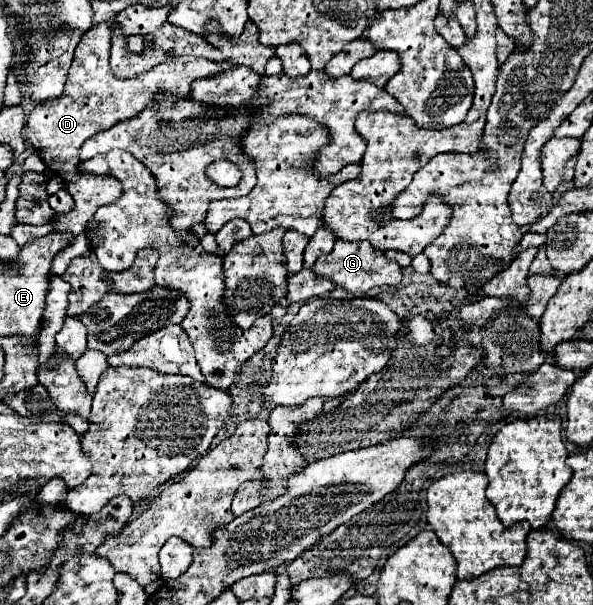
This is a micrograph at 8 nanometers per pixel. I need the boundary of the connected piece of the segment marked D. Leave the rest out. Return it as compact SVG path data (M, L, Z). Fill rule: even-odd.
M108 23L94 25L88 35L78 43L72 67L68 71L68 81L64 93L48 103L38 103L26 123L26 135L38 155L44 159L46 167L62 179L68 187L68 193L74 199L74 207L68 213L56 213L52 221L52 233L78 235L86 229L92 215L102 205L112 205L120 197L120 181L112 175L88 175L80 171L80 147L86 139L96 133L110 129L112 125L136 117L140 111L150 107L158 95L174 95L176 99L186 99L190 85L196 79L214 77L220 73L220 65L208 59L196 57L176 57L166 59L158 67L134 77L134 79L116 79L110 71L110 37L112 31Z

